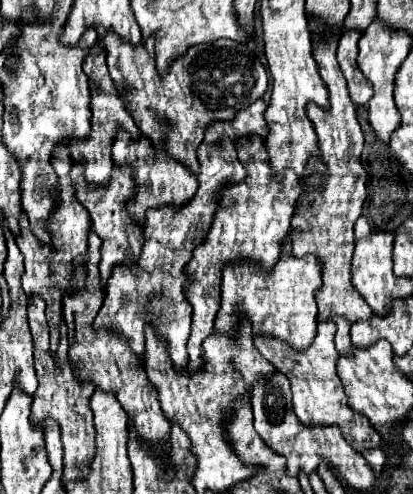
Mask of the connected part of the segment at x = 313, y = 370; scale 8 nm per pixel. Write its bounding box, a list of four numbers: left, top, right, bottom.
[255,321,381,451]

